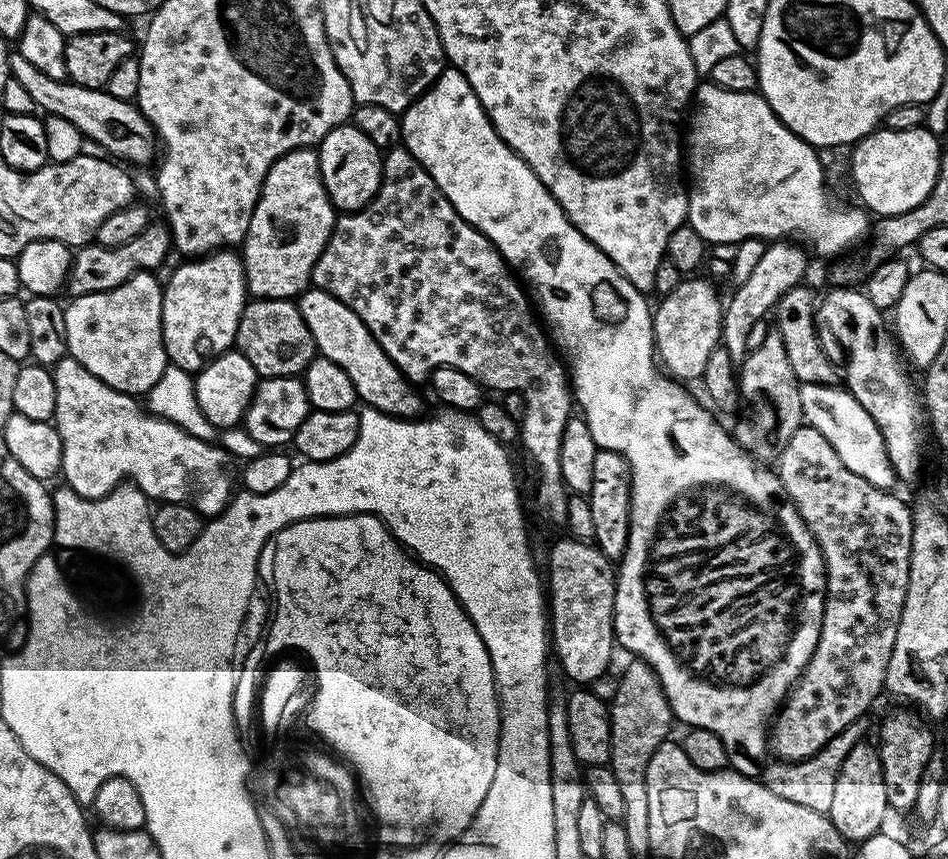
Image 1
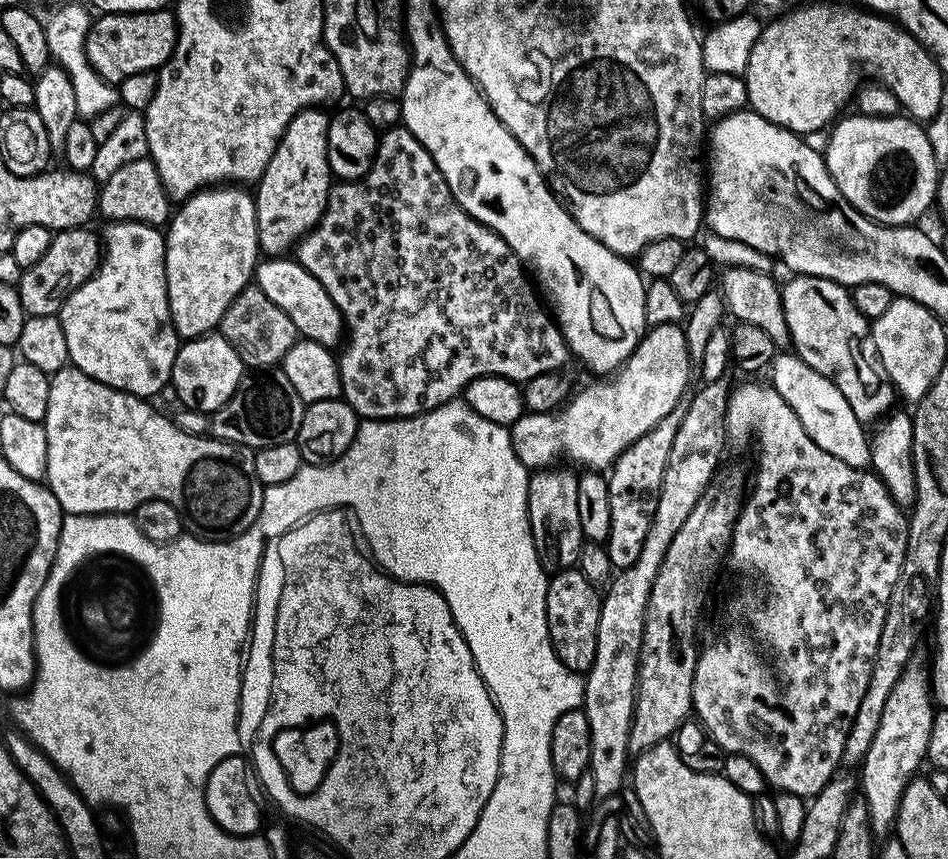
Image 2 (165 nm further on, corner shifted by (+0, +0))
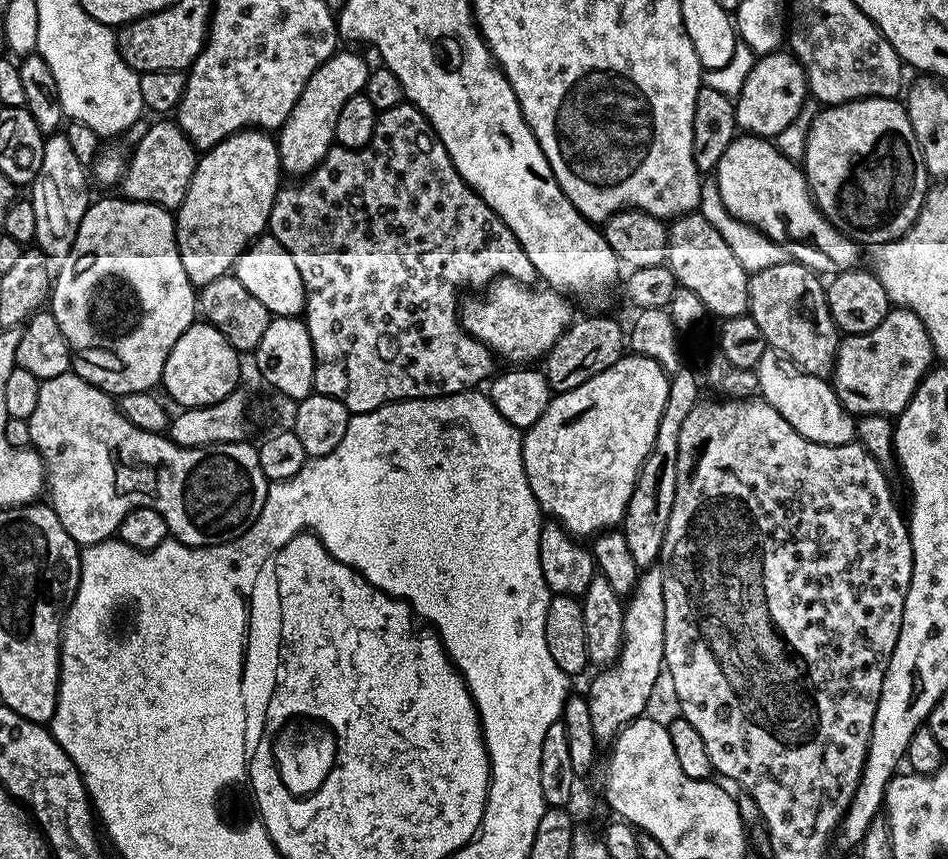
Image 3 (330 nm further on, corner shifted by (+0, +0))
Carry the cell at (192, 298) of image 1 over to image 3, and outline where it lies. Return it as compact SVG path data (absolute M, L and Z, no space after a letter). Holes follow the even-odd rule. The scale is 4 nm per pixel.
M245 130L227 136L213 148L207 149L197 159L194 178L186 190L186 198L175 209L176 245L182 258L182 270L190 278L193 288L199 290L214 282L214 278L229 275L235 269L236 260L254 240L265 235L270 210L276 201L276 193L282 187L282 169L280 167L280 149L277 141L272 140L267 131Z

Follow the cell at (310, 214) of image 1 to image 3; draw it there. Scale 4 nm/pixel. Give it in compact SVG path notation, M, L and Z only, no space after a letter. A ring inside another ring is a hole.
M337 50L330 59L322 62L322 66L318 66L318 70L314 70L314 74L310 74L310 82L306 82L298 102L294 102L294 110L290 110L286 122L278 130L280 167L287 175L289 172L296 176L292 178L307 177L324 161L334 146L334 126L338 126L338 113L346 102L350 102L350 98L363 93L369 71L370 64L358 53Z

